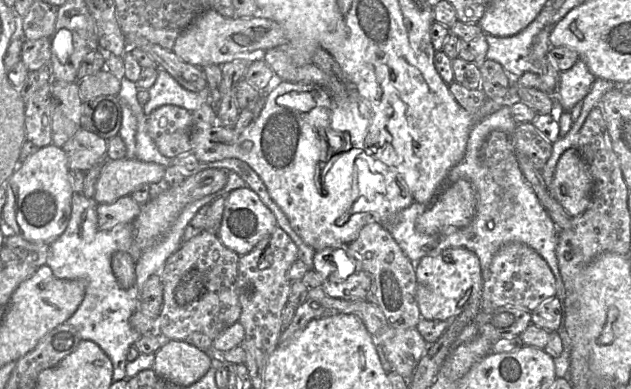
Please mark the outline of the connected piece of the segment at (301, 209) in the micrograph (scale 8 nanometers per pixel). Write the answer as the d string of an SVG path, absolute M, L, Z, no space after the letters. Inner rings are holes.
M281 81L277 86L263 92L266 101L258 119L242 132L236 132L234 127L225 128L217 123L210 127L194 128L191 136L191 153L196 156L200 163L210 163L227 158L237 158L246 162L261 178L270 197L286 215L293 230L307 245L315 251L320 251L326 248L338 248L341 245L354 242L367 224L376 221L371 213L360 211L351 214L342 226L335 224L339 217L350 211L354 201L358 198L353 160L357 153L365 150L365 139L371 119L371 106L358 92L352 96L352 89L347 98L334 98L340 102L335 102L332 109L328 109L327 115L331 115L328 118L332 118L332 127L335 130L348 133L350 145L348 145L348 149L337 156L326 157L327 162L321 171L319 163L324 156L325 140L324 137L318 137L316 131L305 119L305 113L312 112L315 107L316 100L311 95L311 91L315 91L317 87L320 86Z

